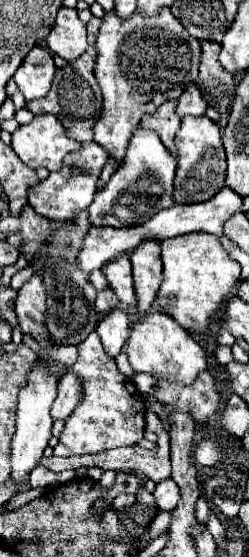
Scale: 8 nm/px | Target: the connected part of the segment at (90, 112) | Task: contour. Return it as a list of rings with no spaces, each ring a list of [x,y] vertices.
[[[94,18],[88,22],[88,50],[84,52],[84,56],[80,56],[74,62],[68,62],[64,68],[58,68],[52,80],[52,88],[50,94],[32,102],[26,102],[26,108],[34,114],[54,114],[66,128],[68,138],[80,142],[80,144],[88,144],[94,142],[94,134],[92,128],[96,124],[96,120],[100,118],[100,110],[102,110],[102,94],[100,88],[96,84],[94,78],[94,66],[96,66],[96,38],[98,38],[98,30],[100,30],[102,20]]]

